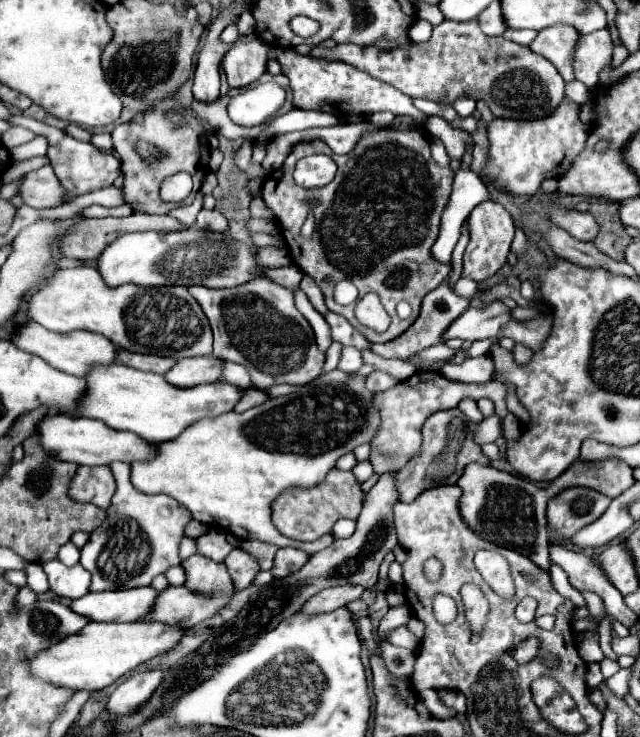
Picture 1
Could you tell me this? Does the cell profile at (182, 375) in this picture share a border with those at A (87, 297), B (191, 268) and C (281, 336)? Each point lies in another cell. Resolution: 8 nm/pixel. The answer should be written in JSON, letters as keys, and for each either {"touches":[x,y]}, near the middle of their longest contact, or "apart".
{"A":{"touches":[193,356]},"B":"apart","C":{"touches":[217,357]}}

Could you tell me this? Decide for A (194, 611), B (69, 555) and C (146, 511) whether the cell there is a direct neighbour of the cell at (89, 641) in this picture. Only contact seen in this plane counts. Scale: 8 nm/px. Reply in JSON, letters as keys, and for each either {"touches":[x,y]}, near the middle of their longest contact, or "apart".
{"A":{"touches":[162,623]},"B":"apart","C":"apart"}

